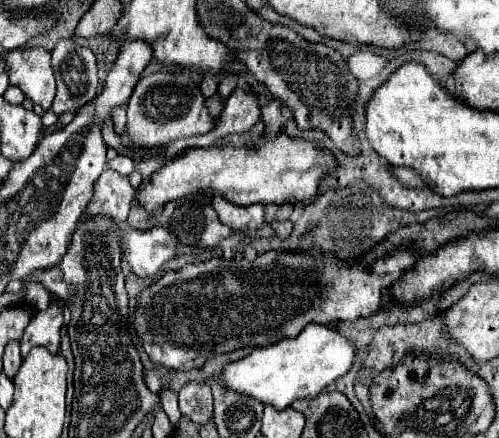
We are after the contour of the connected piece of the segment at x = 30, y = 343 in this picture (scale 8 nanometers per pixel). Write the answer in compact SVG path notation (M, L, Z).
M52 298L50 306L46 310L40 310L40 312L34 314L34 318L26 326L24 336L20 340L22 356L28 356L28 352L34 346L44 346L50 352L58 352L60 350L62 308L64 308L64 300Z

